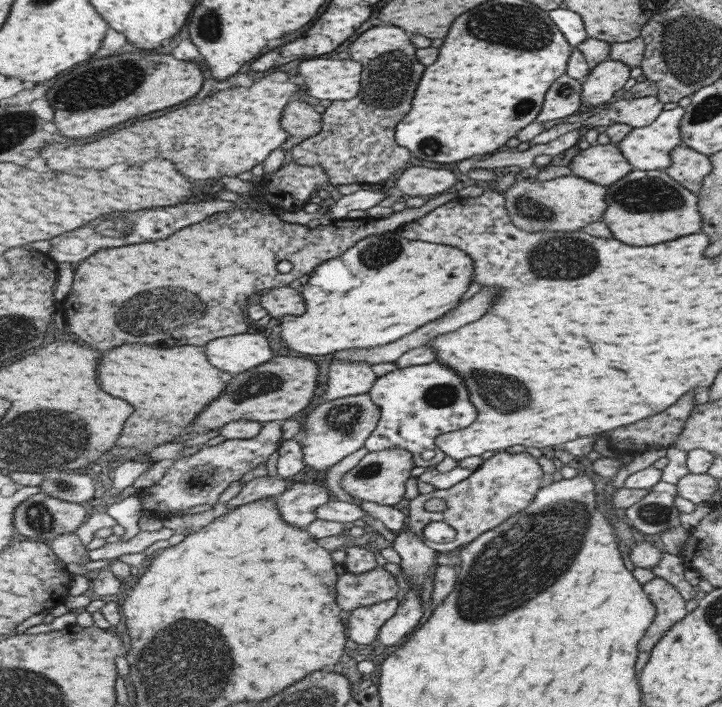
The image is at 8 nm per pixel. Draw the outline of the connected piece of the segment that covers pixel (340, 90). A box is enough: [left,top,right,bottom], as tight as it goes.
[300,58,365,100]

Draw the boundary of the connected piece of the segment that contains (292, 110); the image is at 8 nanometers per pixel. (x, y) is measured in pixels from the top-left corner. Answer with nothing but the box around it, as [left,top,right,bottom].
[282,102,325,151]

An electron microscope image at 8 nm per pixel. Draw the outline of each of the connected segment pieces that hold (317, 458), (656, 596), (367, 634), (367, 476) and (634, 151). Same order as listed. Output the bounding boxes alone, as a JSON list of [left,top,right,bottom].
[[299,393,382,477],[638,577,687,652],[350,600,402,646],[342,448,416,506],[616,108,684,171]]

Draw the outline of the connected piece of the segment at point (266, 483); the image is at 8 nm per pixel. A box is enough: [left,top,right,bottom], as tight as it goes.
[226,476,290,508]

